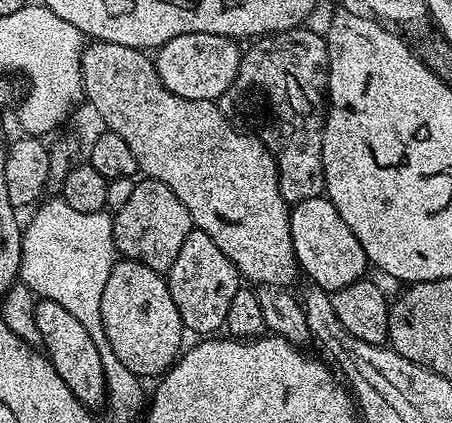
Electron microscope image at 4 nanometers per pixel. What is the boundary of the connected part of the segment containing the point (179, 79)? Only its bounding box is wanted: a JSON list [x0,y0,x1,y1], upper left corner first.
[154,34,242,100]

